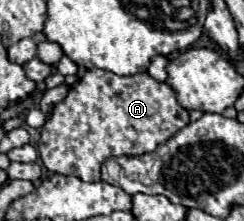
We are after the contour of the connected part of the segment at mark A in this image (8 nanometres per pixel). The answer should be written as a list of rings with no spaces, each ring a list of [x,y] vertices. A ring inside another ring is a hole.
[[[89,69],[49,113],[41,127],[37,151],[51,173],[101,181],[101,163],[105,159],[151,153],[189,121],[189,111],[177,103],[173,87],[155,81],[149,73],[119,77],[105,69]]]

